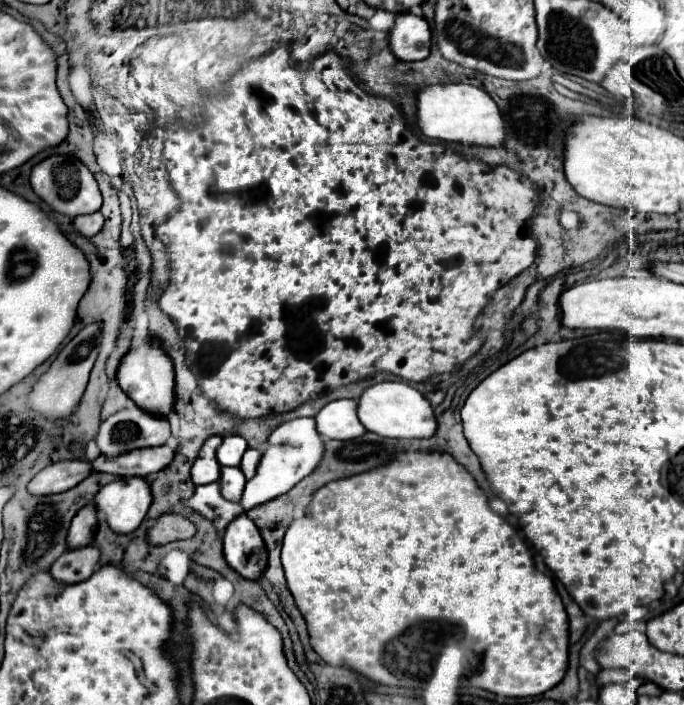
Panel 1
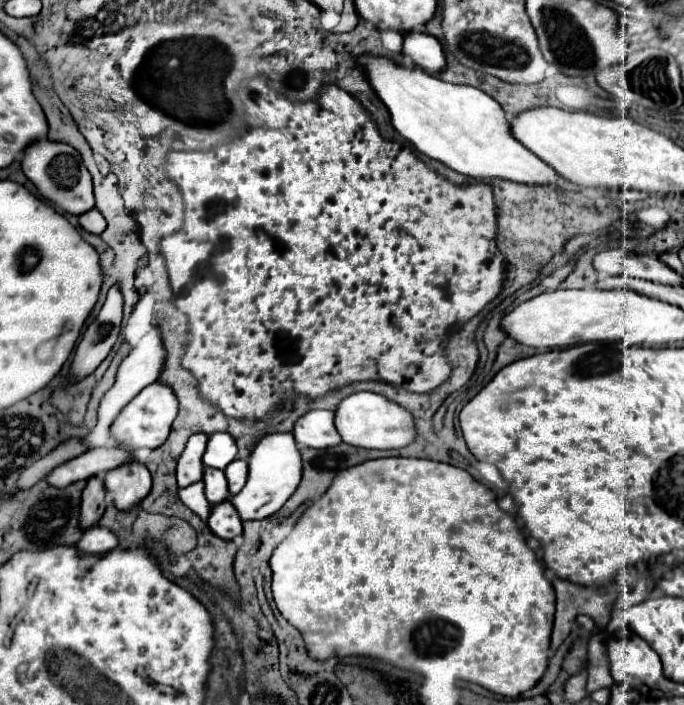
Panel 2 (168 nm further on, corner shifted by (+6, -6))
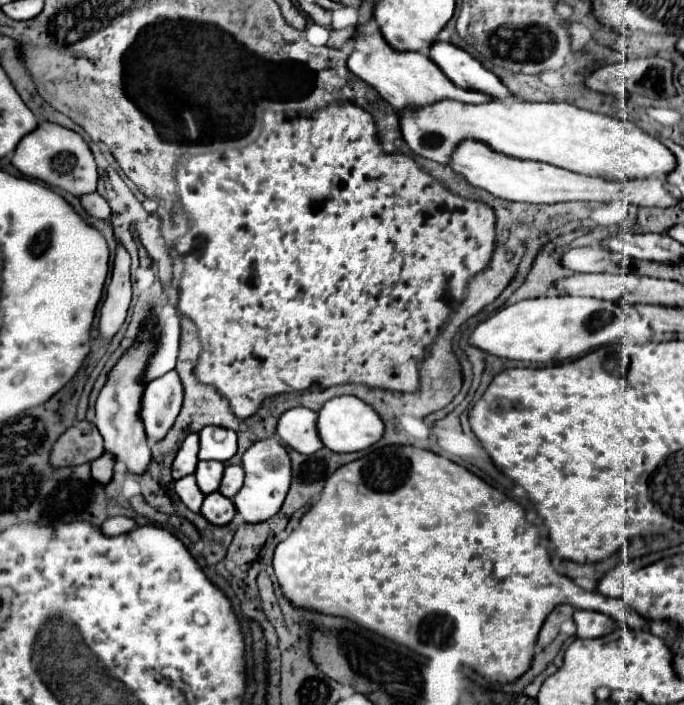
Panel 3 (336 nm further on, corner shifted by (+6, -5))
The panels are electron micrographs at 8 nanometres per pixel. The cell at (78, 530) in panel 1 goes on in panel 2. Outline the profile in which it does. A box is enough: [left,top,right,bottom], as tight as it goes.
[80,477,106,531]

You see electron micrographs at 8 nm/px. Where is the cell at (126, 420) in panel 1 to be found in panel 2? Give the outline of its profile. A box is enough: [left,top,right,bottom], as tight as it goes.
[110,383,178,449]

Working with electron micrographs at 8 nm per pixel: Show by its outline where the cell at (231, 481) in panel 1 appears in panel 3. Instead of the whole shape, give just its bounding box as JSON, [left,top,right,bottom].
[196,460,224,494]

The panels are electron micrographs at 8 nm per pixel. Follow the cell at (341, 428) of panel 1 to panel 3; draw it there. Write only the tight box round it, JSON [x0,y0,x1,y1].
[278,408,322,454]

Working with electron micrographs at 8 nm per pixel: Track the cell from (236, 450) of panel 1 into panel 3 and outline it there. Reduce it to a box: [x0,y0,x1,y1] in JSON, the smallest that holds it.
[200,426,236,462]

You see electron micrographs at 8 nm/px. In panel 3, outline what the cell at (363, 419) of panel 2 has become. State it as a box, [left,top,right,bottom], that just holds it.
[316,396,384,454]

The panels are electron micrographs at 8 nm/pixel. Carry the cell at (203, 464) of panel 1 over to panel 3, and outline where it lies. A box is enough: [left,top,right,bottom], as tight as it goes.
[172,434,198,480]

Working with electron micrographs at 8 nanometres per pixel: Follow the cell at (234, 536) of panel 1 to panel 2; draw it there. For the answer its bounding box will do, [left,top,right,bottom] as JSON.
[208,501,242,539]

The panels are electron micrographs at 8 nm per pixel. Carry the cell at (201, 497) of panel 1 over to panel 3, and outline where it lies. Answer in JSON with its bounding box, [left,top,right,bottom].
[176,474,204,512]

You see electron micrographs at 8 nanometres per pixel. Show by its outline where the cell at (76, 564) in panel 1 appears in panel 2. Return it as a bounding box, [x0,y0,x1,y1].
[76,525,118,555]

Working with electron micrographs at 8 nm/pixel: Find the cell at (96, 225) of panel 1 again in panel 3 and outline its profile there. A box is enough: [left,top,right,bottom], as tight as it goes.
[80,192,110,218]

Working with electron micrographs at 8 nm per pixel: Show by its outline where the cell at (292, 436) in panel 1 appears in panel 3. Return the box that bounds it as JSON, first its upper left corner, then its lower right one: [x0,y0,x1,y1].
[232,440,292,524]

